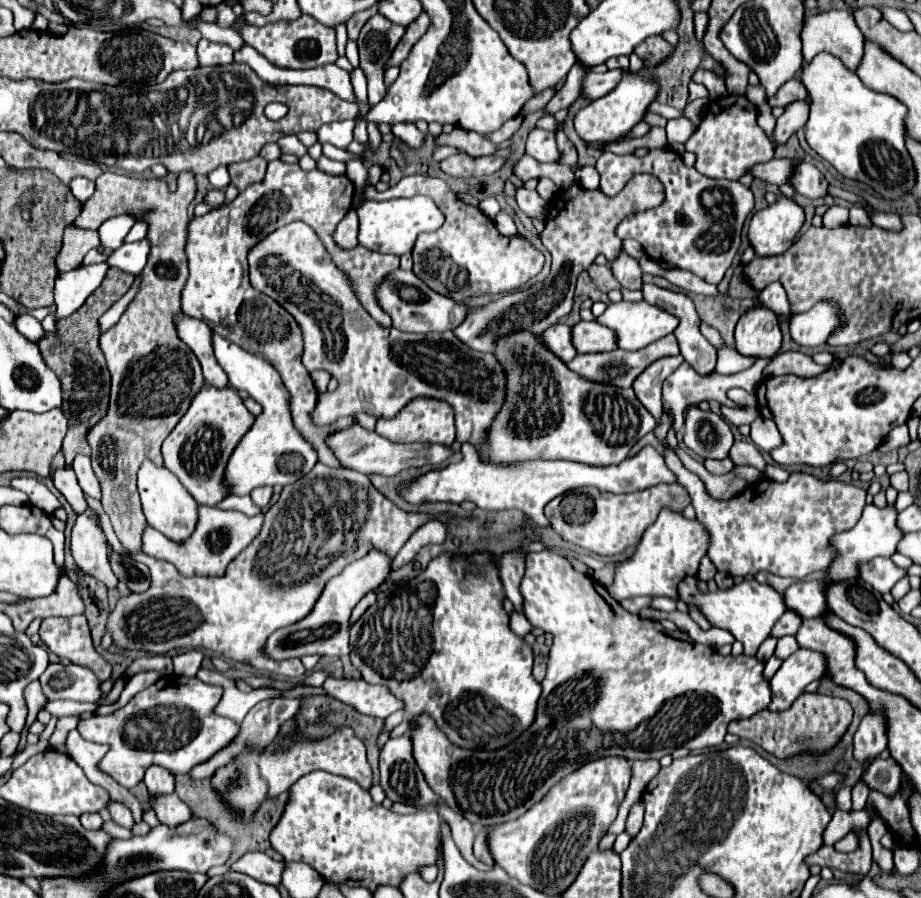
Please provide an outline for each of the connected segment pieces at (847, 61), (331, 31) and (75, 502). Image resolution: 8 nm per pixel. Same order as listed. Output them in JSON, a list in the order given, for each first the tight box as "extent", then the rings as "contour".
[{"extent":[801,10,863,70],"contour":[[[829,10],[829,12],[819,12],[819,14],[805,14],[803,24],[801,24],[801,42],[803,42],[803,58],[805,62],[813,60],[819,52],[829,52],[849,68],[857,70],[857,64],[863,58],[863,34],[855,24],[855,18],[847,10]]]},{"extent":[239,16,337,68],"contour":[[[301,16],[291,22],[279,20],[260,28],[245,26],[239,34],[248,45],[281,68],[317,68],[323,64],[333,64],[337,60],[335,28],[323,26],[309,16]]]},{"extent":[53,468,87,514],"contour":[[[59,468],[53,472],[53,486],[67,498],[67,502],[73,506],[77,514],[83,514],[87,510],[87,502],[83,498],[81,486],[77,484],[77,476],[71,468]]]}]

